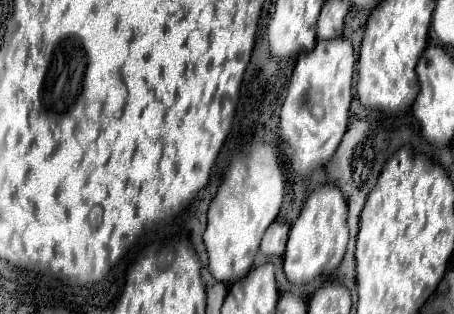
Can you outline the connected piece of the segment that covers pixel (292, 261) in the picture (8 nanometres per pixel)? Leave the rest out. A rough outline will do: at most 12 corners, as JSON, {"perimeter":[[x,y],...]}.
{"perimeter":[[316,186],[290,228],[284,274],[332,274],[348,242],[346,198]]}

